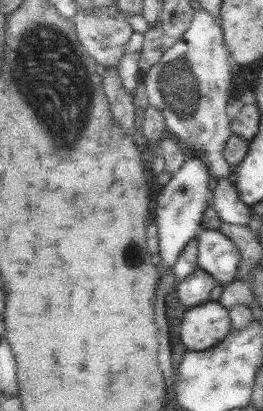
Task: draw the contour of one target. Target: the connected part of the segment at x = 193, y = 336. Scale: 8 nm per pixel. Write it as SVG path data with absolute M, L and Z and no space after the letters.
M208 299L186 310L180 326L182 346L190 351L208 350L217 346L231 328L229 309L219 300Z

